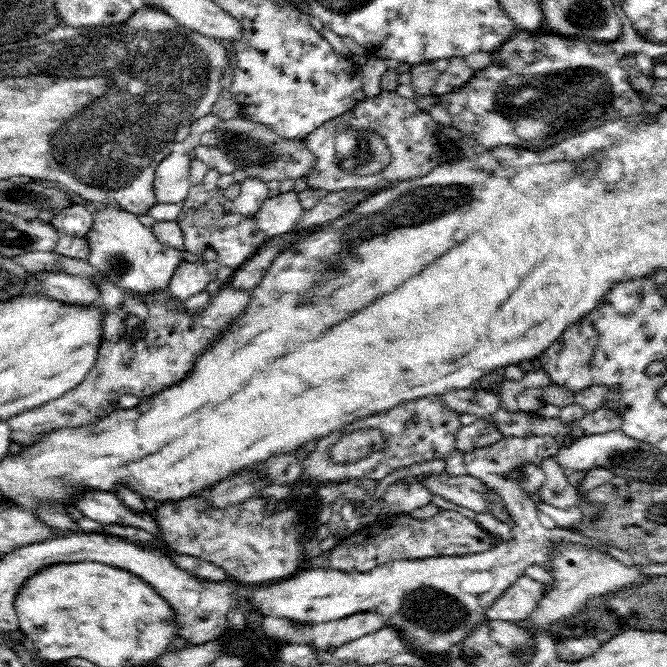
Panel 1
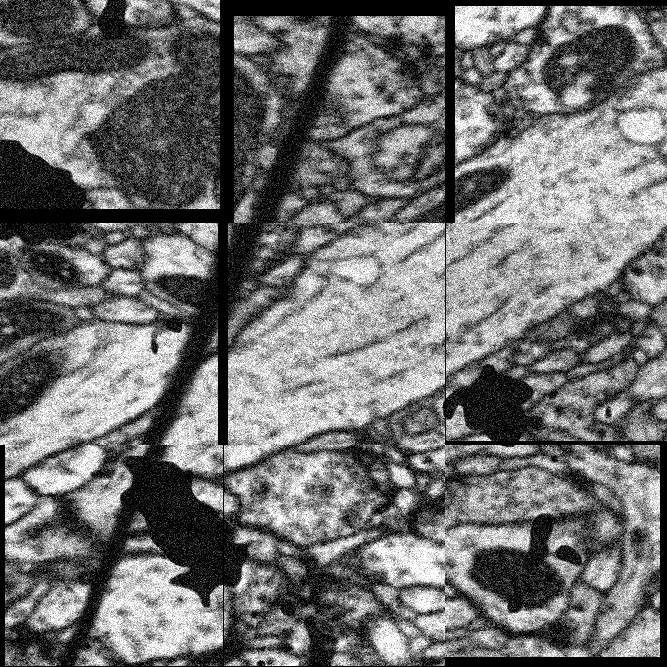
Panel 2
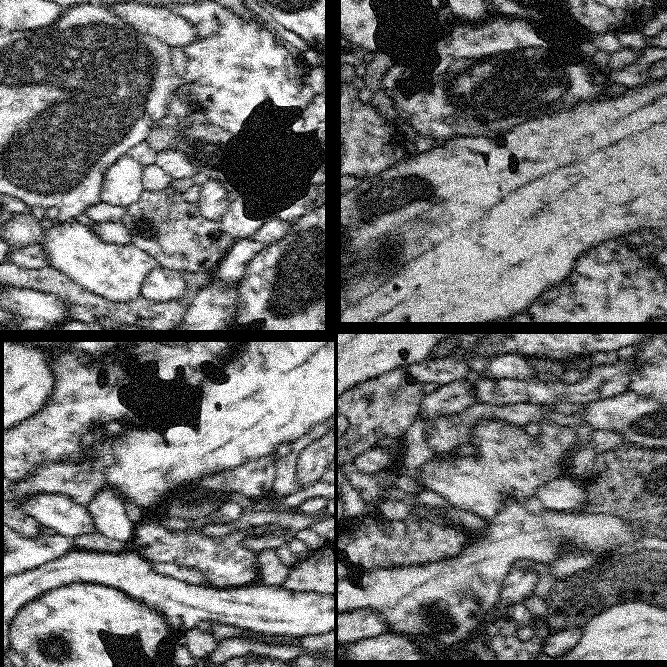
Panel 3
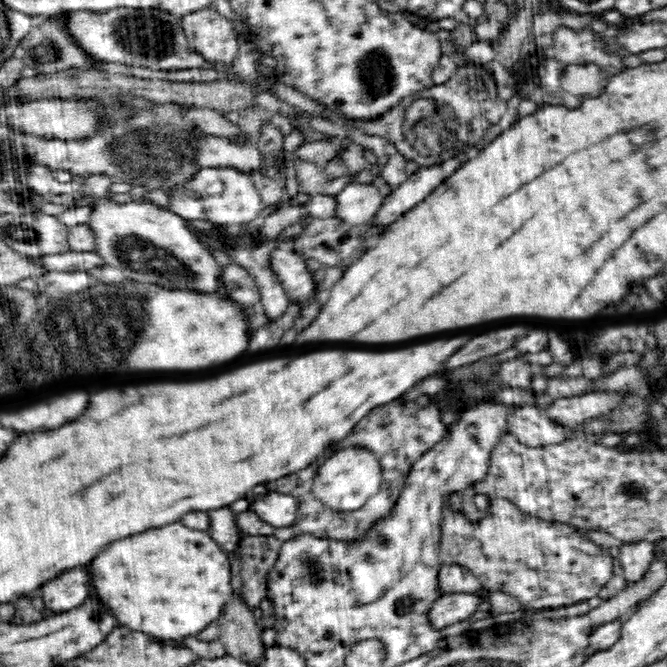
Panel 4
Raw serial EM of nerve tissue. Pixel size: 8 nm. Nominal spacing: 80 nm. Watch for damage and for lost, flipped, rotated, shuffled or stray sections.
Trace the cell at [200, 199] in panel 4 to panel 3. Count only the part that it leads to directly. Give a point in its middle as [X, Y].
[122, 186]

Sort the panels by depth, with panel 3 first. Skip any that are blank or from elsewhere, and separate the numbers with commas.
3, 1, 2, 4

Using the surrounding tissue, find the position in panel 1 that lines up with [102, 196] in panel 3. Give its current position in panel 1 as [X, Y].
[153, 193]

